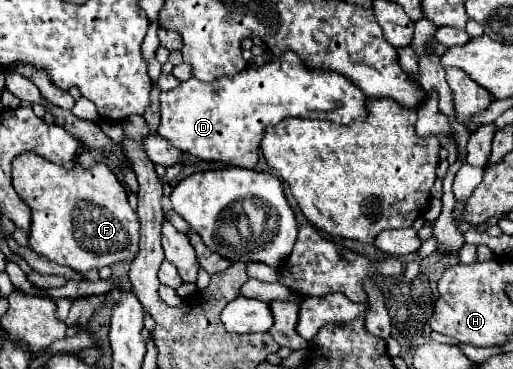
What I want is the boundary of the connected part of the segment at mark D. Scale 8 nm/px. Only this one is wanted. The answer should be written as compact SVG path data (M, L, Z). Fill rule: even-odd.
M288 52L284 56L274 56L270 64L264 64L260 68L248 66L244 72L230 78L218 78L214 82L200 82L196 78L190 78L182 82L178 88L160 94L160 114L162 120L158 134L178 150L202 160L222 162L240 168L254 168L258 162L258 146L266 126L278 124L288 116L320 118L338 124L364 122L366 108L364 94L350 80L342 78L336 72L312 72L300 62L296 54Z

